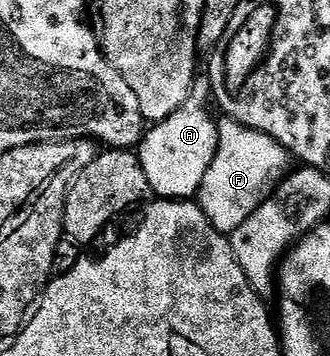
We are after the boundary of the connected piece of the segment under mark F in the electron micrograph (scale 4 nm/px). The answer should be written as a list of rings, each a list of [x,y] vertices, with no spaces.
[[[220,117],[218,125],[216,155],[209,164],[204,182],[200,184],[197,204],[203,209],[213,228],[217,228],[217,232],[230,236],[284,182],[292,169],[293,159],[284,146],[277,144],[277,140],[245,128],[229,117]]]

